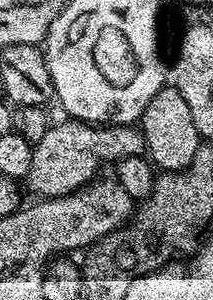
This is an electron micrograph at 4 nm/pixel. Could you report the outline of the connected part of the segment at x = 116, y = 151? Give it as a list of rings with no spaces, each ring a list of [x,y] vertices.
[[[54,121],[43,138],[33,144],[27,185],[38,199],[67,196],[72,190],[88,186],[98,177],[97,169],[101,162],[116,164],[122,158],[140,158],[146,153],[145,137],[136,125],[98,126],[92,122],[64,121]]]

